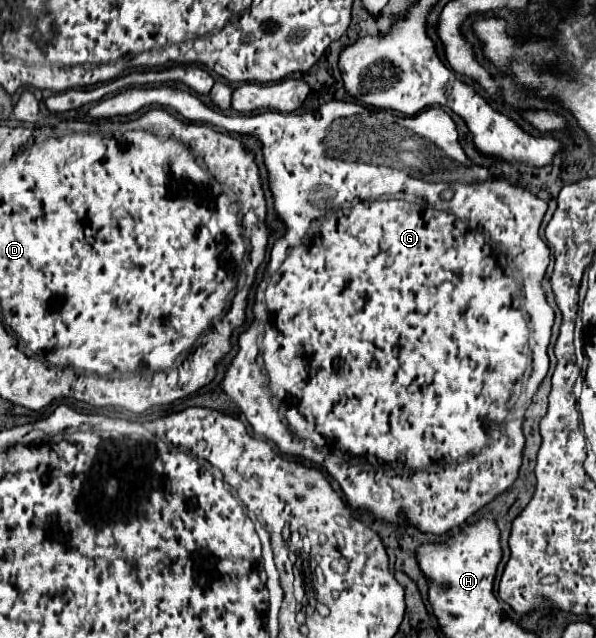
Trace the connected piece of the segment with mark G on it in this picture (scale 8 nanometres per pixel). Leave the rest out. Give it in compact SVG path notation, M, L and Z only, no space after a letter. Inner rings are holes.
M132 87L108 99L98 101L88 111L88 115L92 119L126 117L126 115L138 113L144 107L170 107L176 113L180 113L184 119L188 119L190 123L210 123L224 131L234 131L238 135L254 137L262 145L264 165L268 169L270 193L274 199L274 211L278 219L284 223L284 233L276 237L274 247L270 251L265 276L256 286L253 306L256 319L248 329L244 329L238 335L238 353L228 363L224 371L224 379L220 381L220 389L226 393L226 397L230 397L238 405L242 415L252 425L254 433L264 435L270 441L274 441L280 447L280 451L288 457L298 457L298 459L324 467L328 475L338 481L342 493L346 495L348 505L354 511L364 511L384 525L396 525L396 527L410 525L410 527L416 527L420 533L446 535L448 531L466 523L468 517L472 517L482 507L486 507L494 497L510 489L522 467L522 449L525 446L522 431L524 413L550 367L548 345L550 345L550 333L554 325L554 311L548 305L546 293L542 287L548 261L550 261L550 251L538 235L540 221L548 207L546 201L542 201L540 197L536 197L534 193L530 193L528 189L520 185L508 183L504 177L494 177L486 167L472 163L458 141L456 123L450 119L446 111L436 109L436 107L424 109L412 117L398 117L398 123L402 123L402 127L410 127L410 131L418 131L418 135L422 135L422 139L430 139L434 147L442 147L442 155L446 155L450 163L458 163L458 167L466 167L466 171L470 171L470 179L450 179L450 183L422 183L422 179L410 179L406 171L394 171L394 167L374 167L374 163L358 163L358 159L334 159L334 155L330 155L330 143L326 143L326 135L330 135L330 123L338 123L338 119L342 119L342 123L358 123L358 119L366 115L366 107L358 103L330 101L322 105L318 111L302 113L302 115L294 115L294 113L284 115L276 111L264 111L264 113L248 115L248 117L246 115L228 117L206 107L196 95L188 91L176 91L170 87L150 87L150 89ZM396 193L416 193L416 197L414 199L394 197ZM260 335L262 335L260 349L262 349L262 359L264 359L264 369L268 373L270 389L268 387L264 389L260 369L256 365L256 357L258 357L256 341Z

